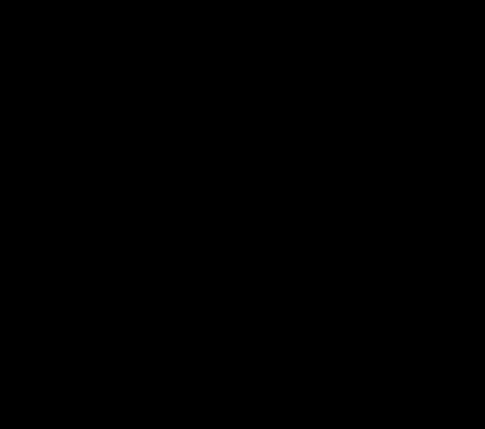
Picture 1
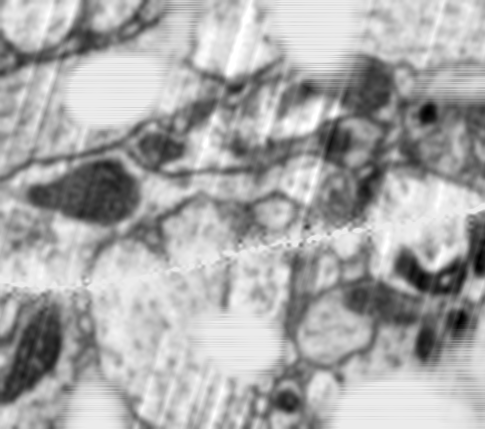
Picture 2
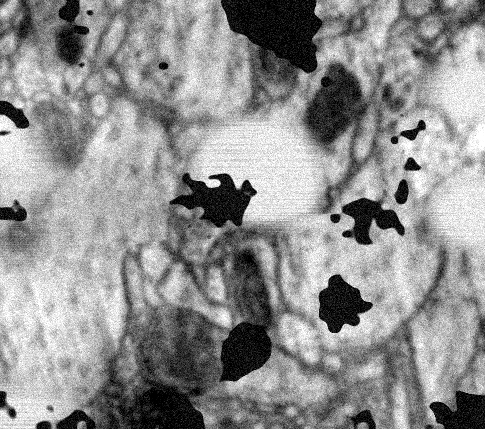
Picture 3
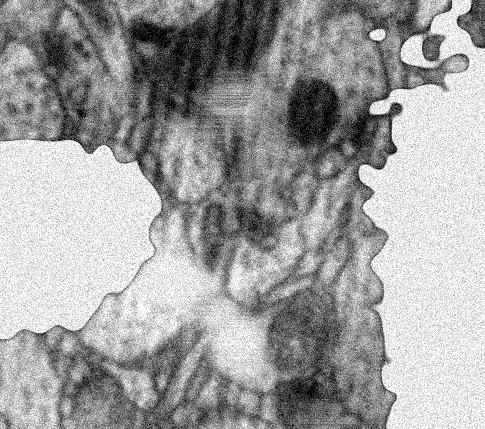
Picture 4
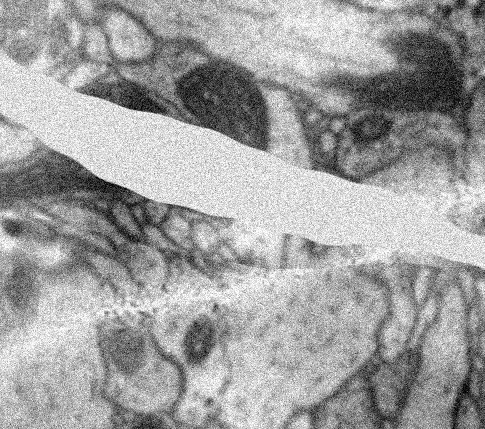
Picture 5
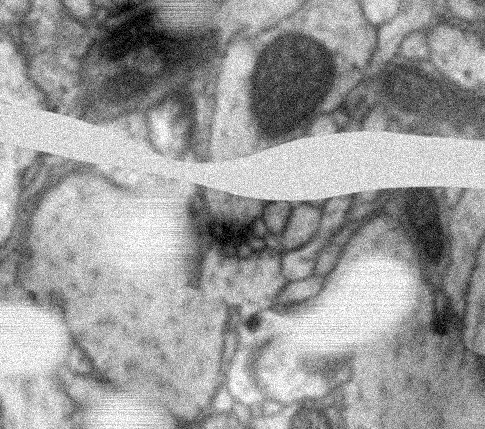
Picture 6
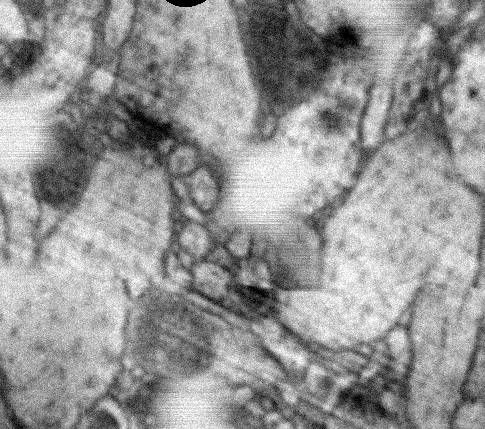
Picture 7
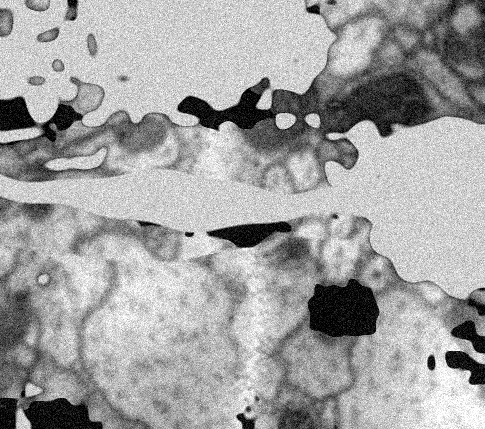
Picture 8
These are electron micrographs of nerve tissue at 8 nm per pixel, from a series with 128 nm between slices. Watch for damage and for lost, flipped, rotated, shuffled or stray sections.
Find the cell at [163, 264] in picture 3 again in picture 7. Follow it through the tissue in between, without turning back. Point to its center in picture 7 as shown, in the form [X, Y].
[193, 238]

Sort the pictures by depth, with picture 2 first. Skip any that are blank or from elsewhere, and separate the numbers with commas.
2, 8, 5, 6, 4, 7, 3

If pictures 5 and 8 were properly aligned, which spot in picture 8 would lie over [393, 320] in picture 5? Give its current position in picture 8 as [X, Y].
[65, 337]

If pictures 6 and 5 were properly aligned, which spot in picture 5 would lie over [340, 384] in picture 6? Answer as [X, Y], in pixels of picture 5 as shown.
[113, 397]

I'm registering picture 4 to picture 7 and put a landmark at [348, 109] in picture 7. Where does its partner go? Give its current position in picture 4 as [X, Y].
[159, 106]

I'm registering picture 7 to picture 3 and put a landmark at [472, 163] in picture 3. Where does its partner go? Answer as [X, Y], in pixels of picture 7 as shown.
[475, 171]

